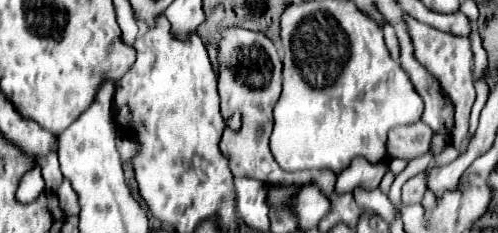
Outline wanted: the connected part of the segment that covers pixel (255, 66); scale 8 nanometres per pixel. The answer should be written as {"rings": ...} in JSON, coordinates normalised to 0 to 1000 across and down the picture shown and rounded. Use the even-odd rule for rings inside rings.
{"rings":[[[452,120],[444,137],[444,189],[440,189],[440,412],[444,412],[444,489],[452,506],[468,498],[472,481],[484,489],[484,549],[480,558],[464,558],[452,549],[448,558],[448,592],[444,592],[444,652],[456,670],[460,687],[460,721],[468,738],[472,764],[512,764],[532,781],[536,798],[556,798],[556,790],[584,790],[584,747],[564,730],[560,704],[552,695],[544,644],[540,644],[540,575],[548,558],[548,455],[560,429],[564,403],[564,249],[556,206],[548,197],[548,180],[524,146],[524,137],[504,137],[504,129],[488,129],[488,120]]]}

